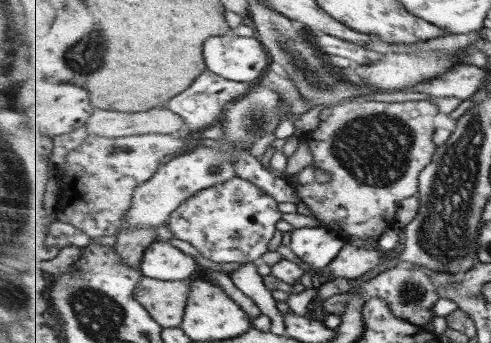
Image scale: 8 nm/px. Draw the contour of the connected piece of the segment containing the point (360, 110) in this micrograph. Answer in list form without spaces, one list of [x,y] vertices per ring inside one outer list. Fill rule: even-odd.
[[[353,100],[345,101],[344,103],[334,105],[328,109],[322,110],[318,115],[318,127],[314,131],[301,134],[299,140],[309,145],[311,152],[314,156],[314,163],[311,166],[307,166],[294,174],[289,178],[289,183],[293,185],[298,192],[300,200],[309,208],[310,212],[324,224],[327,223],[331,228],[340,234],[343,234],[347,238],[357,238],[364,240],[366,243],[363,247],[369,249],[372,248],[372,242],[379,240],[380,236],[389,228],[395,226],[397,220],[397,211],[400,204],[406,198],[411,198],[418,194],[420,189],[420,174],[433,162],[434,154],[438,149],[438,146],[433,142],[433,134],[435,134],[435,118],[440,113],[440,107],[429,100],[418,101],[405,101],[405,102],[393,102],[393,104],[387,104],[387,102],[374,102],[365,100]],[[317,170],[324,170],[330,175],[330,179],[327,182],[317,182],[315,174]]]

